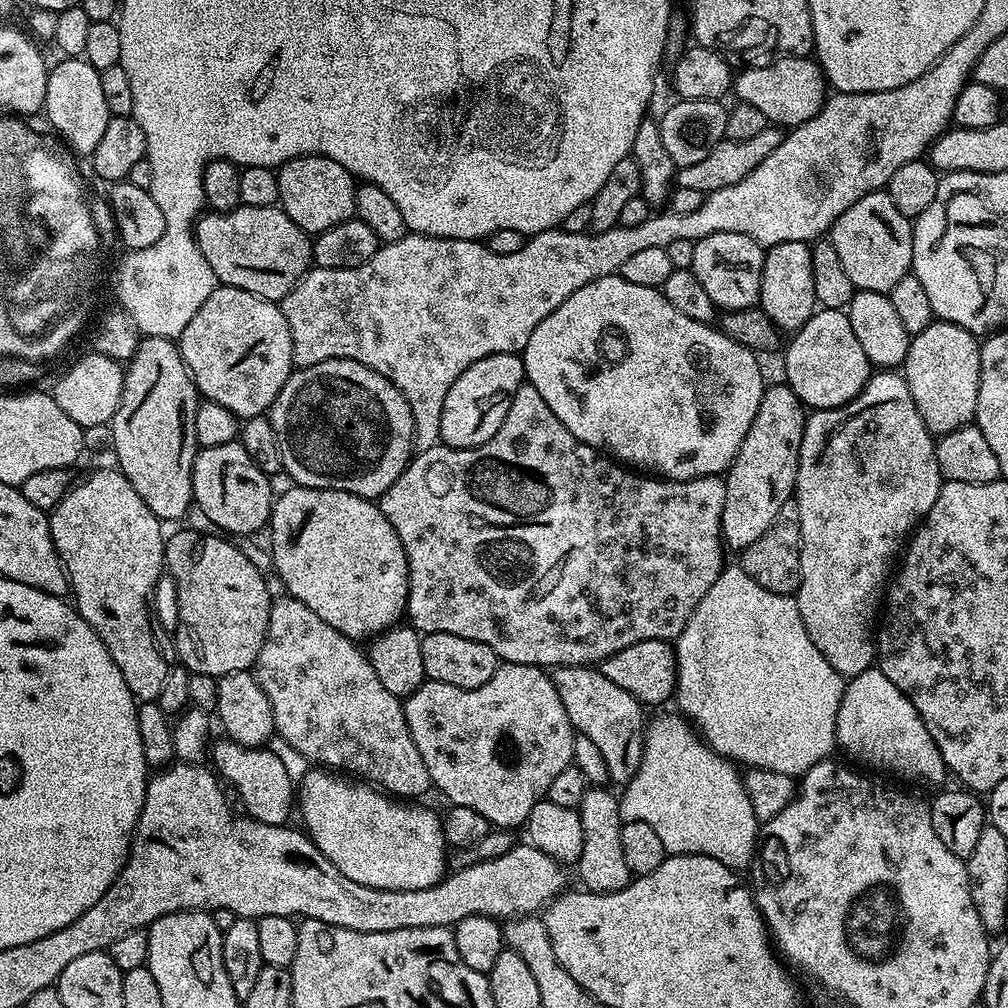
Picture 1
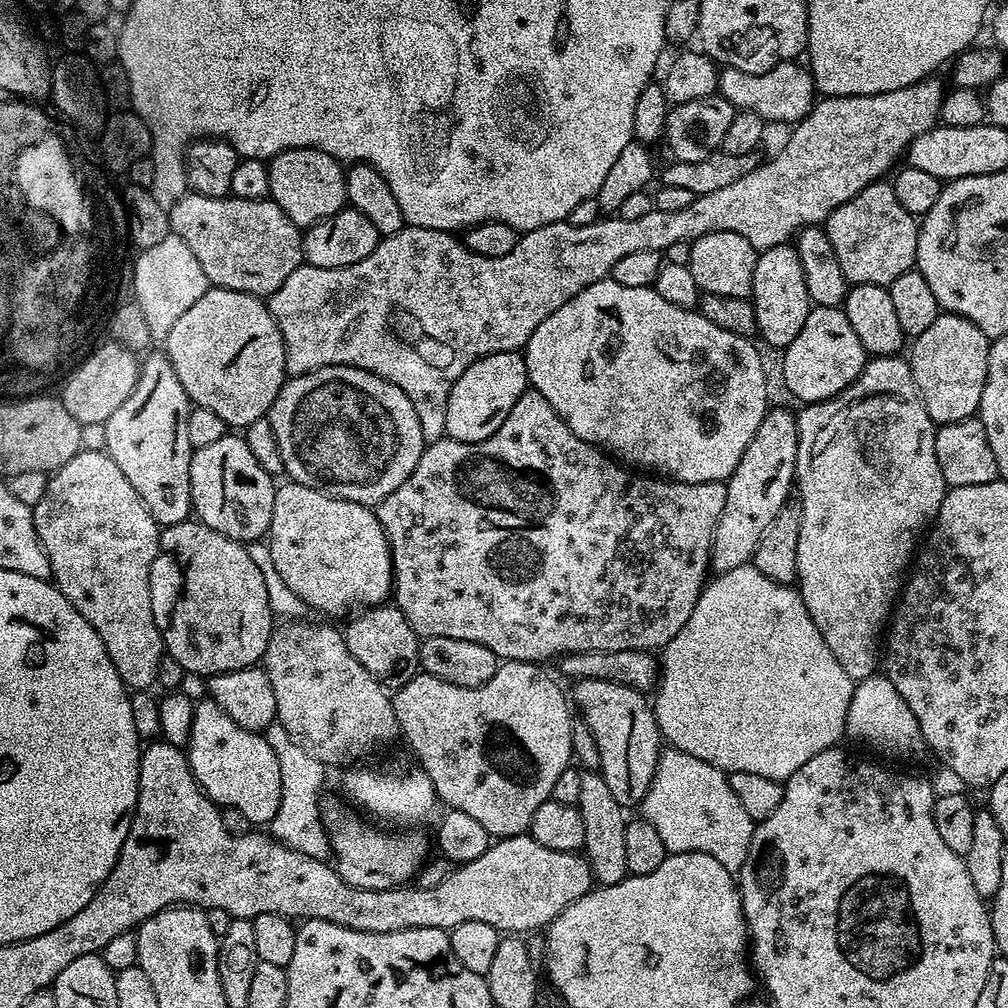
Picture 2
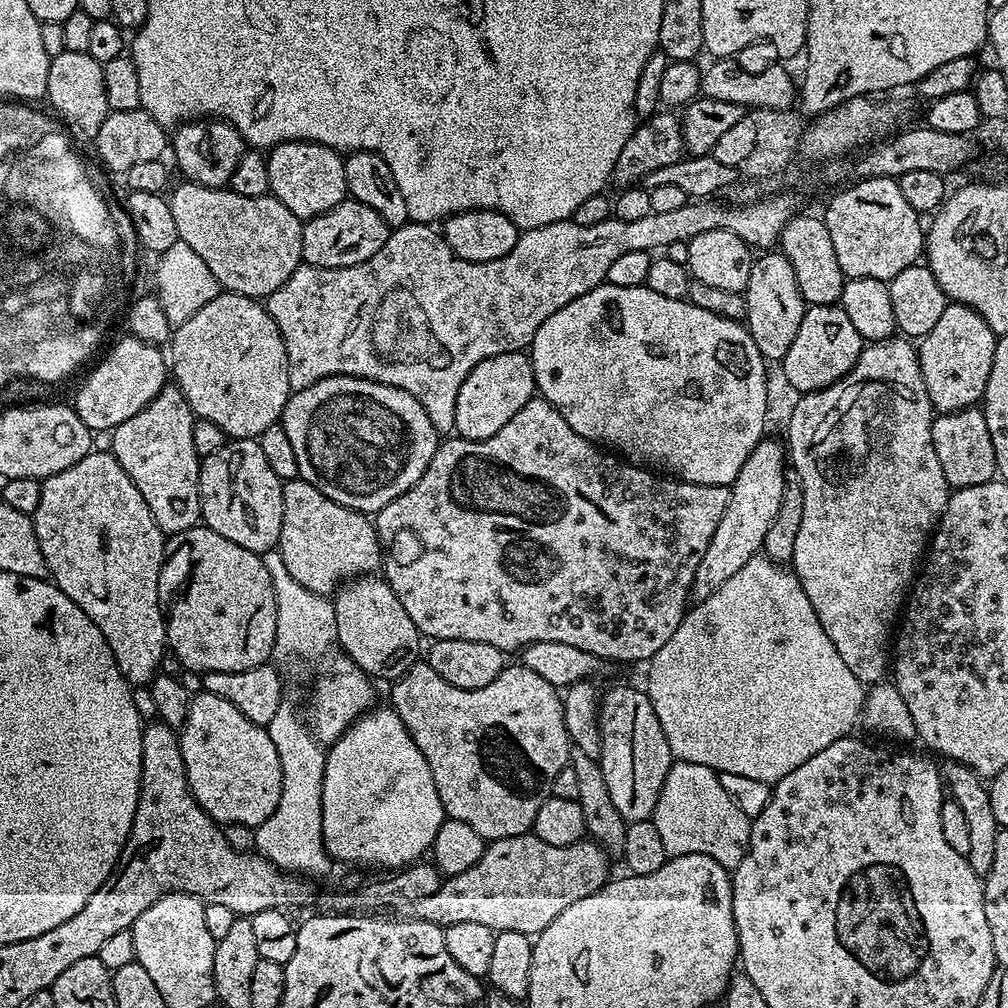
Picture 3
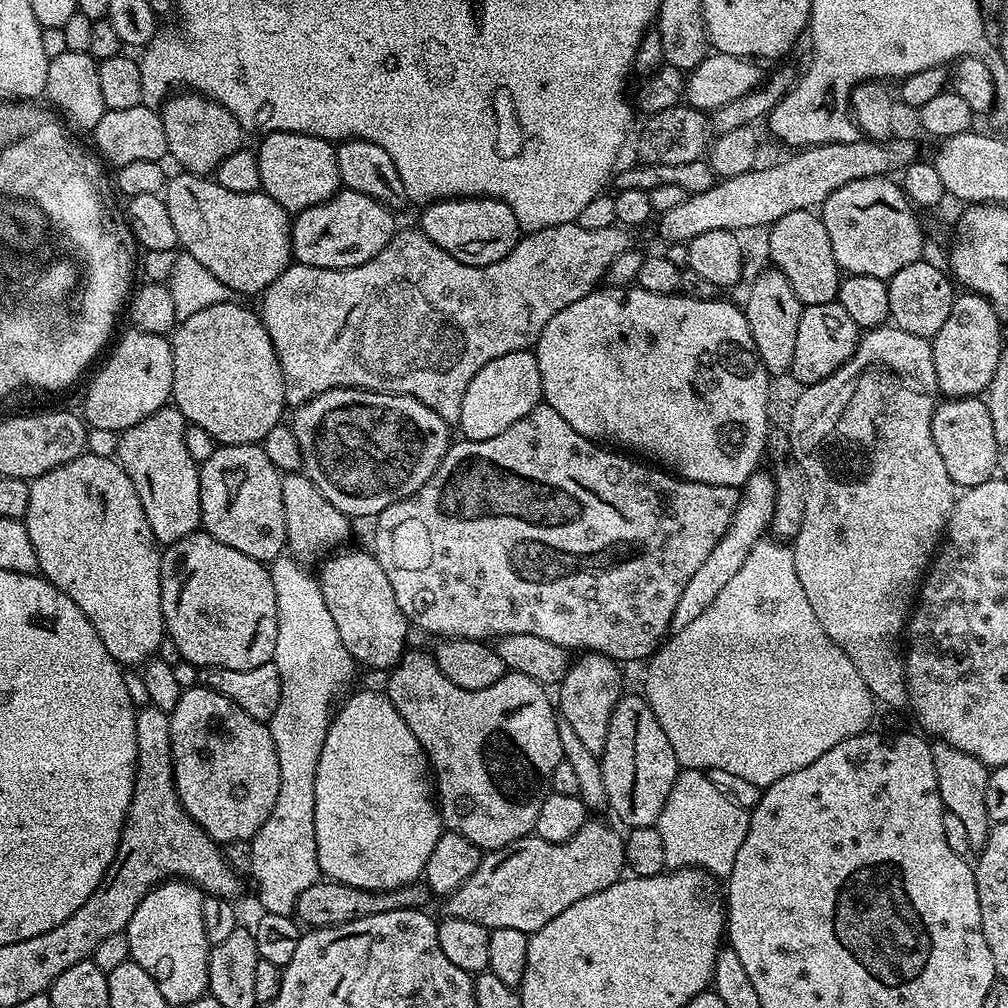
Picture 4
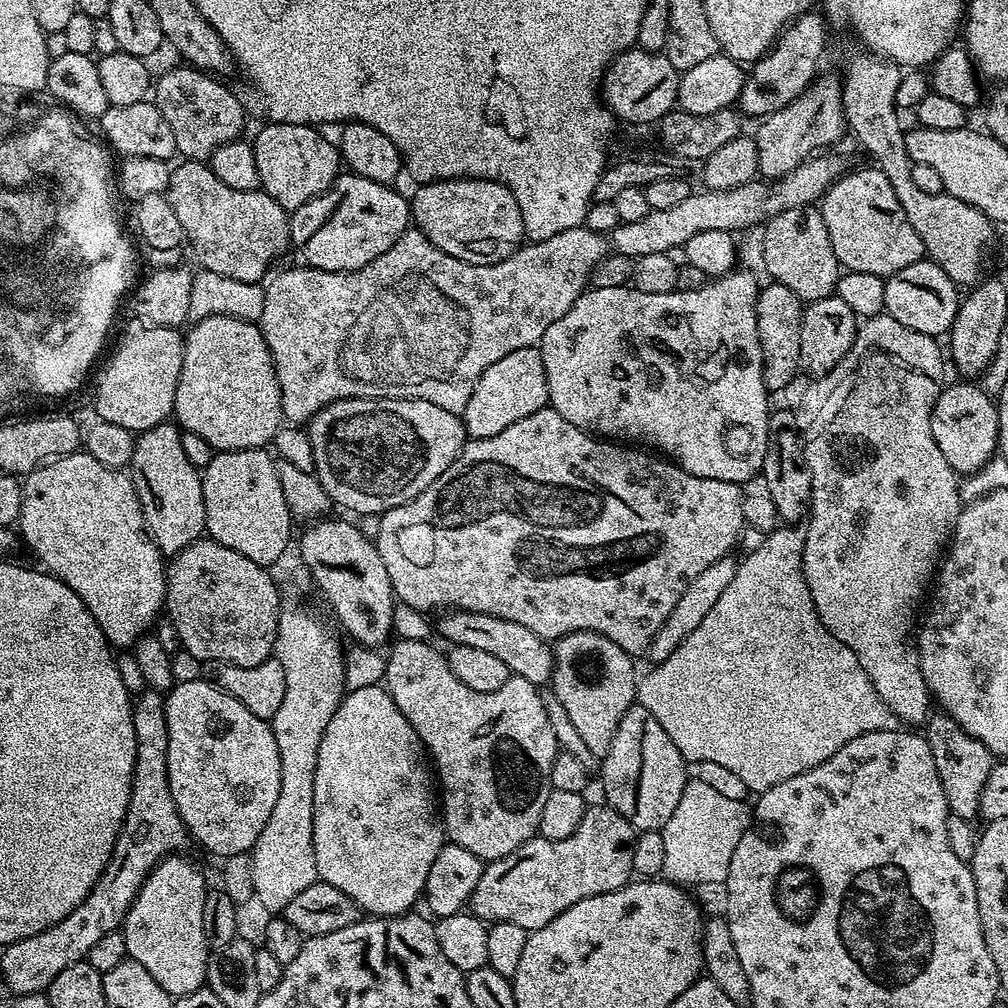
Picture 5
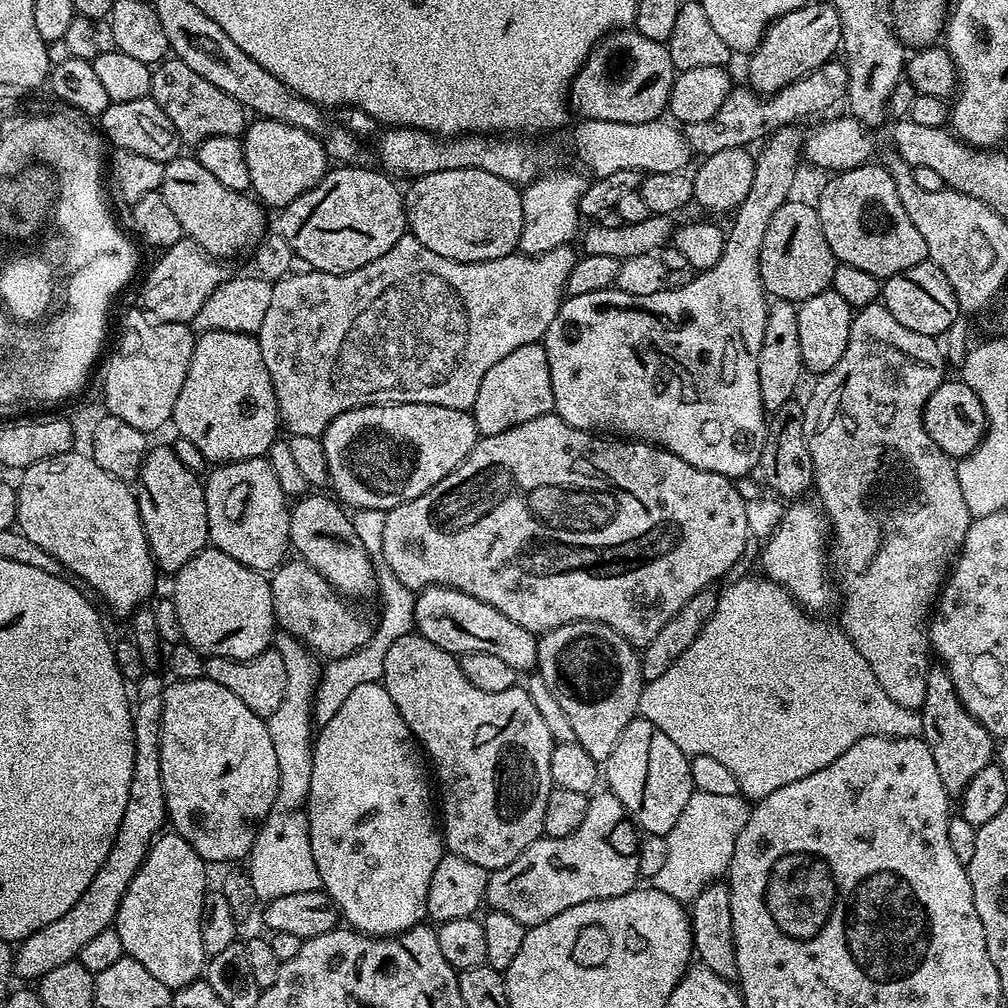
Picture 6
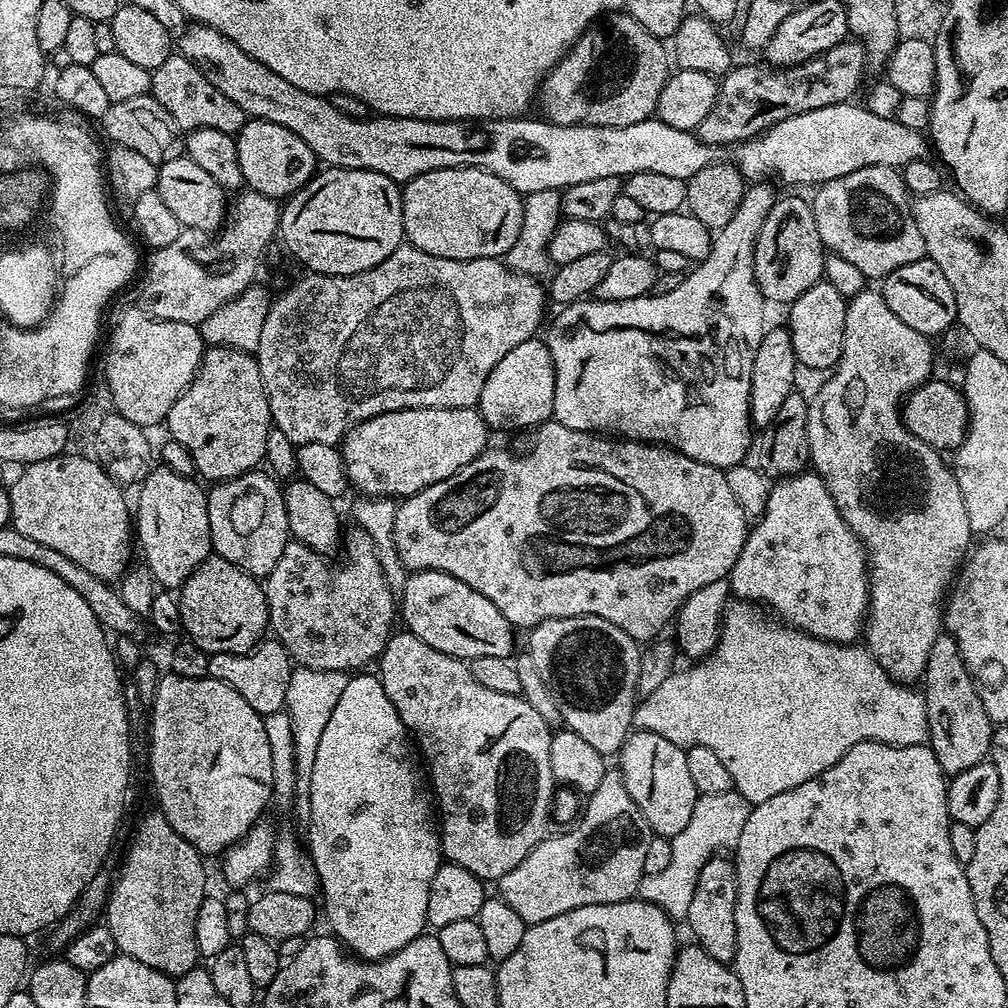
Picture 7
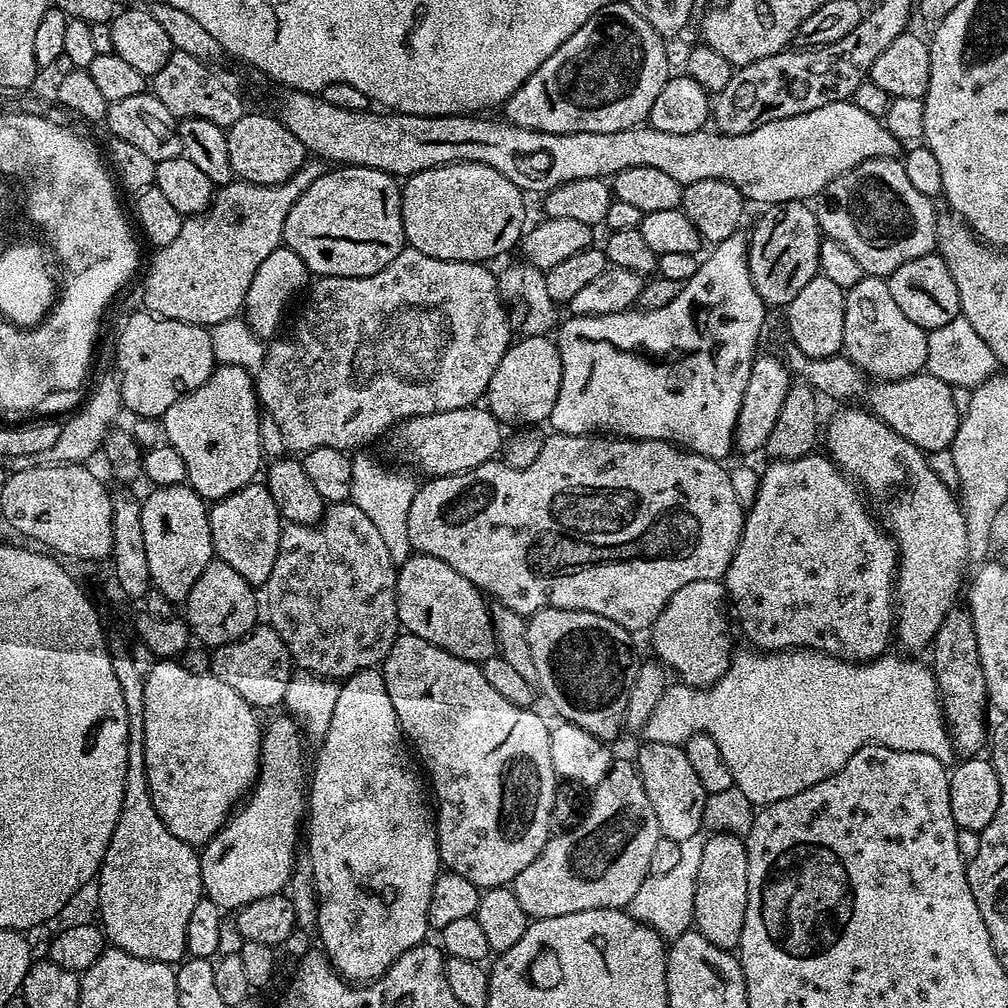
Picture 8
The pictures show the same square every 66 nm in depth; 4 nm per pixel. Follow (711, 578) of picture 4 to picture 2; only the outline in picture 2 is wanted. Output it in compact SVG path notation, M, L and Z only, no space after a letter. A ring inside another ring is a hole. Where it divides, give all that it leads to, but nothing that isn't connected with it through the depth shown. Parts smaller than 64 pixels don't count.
M769 407L768 413L762 418L762 426L750 438L750 446L742 454L742 462L734 470L734 474L729 476L726 483L726 506L722 506L722 518L714 530L712 539L712 558L710 568L713 573L719 574L726 570L734 570L734 566L742 566L749 563L756 552L758 541L762 534L766 534L766 526L774 522L778 510L782 510L784 504L789 503L791 493L794 488L796 478L796 459L798 458L798 426L796 416L788 413L784 408Z

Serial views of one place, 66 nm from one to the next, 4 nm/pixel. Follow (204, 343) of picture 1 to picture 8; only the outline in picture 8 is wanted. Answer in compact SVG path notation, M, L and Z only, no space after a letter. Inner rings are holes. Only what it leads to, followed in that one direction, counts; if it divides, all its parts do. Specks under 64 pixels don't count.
M229 364L213 368L210 379L202 382L198 390L181 396L178 402L174 402L174 406L170 406L170 410L164 412L163 439L174 450L178 450L178 458L182 458L186 466L188 487L195 490L205 502L226 498L257 479L256 471L260 468L260 460L265 459L264 449L260 446L261 415L262 409L259 400L256 399L256 381L253 373Z

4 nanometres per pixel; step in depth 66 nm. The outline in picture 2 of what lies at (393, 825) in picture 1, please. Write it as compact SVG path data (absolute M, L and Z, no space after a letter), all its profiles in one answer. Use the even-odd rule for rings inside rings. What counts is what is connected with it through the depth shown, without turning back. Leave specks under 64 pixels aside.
M325 799L322 804L324 831L331 844L331 855L334 858L336 856L334 867L340 877L355 888L386 890L407 885L420 871L429 855L429 837L427 840L420 830L383 832L380 828L371 828L367 819L359 820L355 816L357 813L352 812L347 812L336 800Z

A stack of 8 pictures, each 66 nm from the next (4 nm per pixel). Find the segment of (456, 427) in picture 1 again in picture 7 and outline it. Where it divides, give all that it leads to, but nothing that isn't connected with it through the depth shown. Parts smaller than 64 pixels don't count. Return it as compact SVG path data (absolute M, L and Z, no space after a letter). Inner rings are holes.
M533 338L522 342L522 346L514 346L514 350L510 350L510 354L506 354L506 358L502 358L502 362L494 366L494 370L490 370L490 378L486 378L486 386L482 386L478 409L489 429L501 428L504 432L512 432L515 428L531 429L533 426L543 424L545 420L553 419L554 362L543 339Z

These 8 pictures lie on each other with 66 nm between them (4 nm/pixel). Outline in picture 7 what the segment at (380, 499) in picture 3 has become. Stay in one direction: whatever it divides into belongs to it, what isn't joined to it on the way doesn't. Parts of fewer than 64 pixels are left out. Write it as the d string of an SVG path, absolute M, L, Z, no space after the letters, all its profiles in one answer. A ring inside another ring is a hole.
M407 408L406 410L398 410L397 412L383 412L374 418L364 420L360 424L355 424L350 431L344 435L342 443L339 445L341 456L344 457L344 469L348 475L349 485L353 489L357 488L359 495L364 498L407 498L421 492L426 486L430 486L434 482L442 482L446 478L453 476L455 472L460 470L462 466L466 466L474 458L483 453L488 446L488 435L490 429L485 420L481 418L479 409L476 408Z

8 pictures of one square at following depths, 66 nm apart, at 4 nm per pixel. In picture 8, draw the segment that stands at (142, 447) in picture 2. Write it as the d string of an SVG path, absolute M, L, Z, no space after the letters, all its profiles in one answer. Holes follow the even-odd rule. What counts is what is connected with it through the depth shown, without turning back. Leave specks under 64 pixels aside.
M187 483L161 484L151 491L143 498L140 508L152 587L161 591L168 600L182 602L190 594L190 586L198 582L198 574L202 574L214 558L209 505Z

